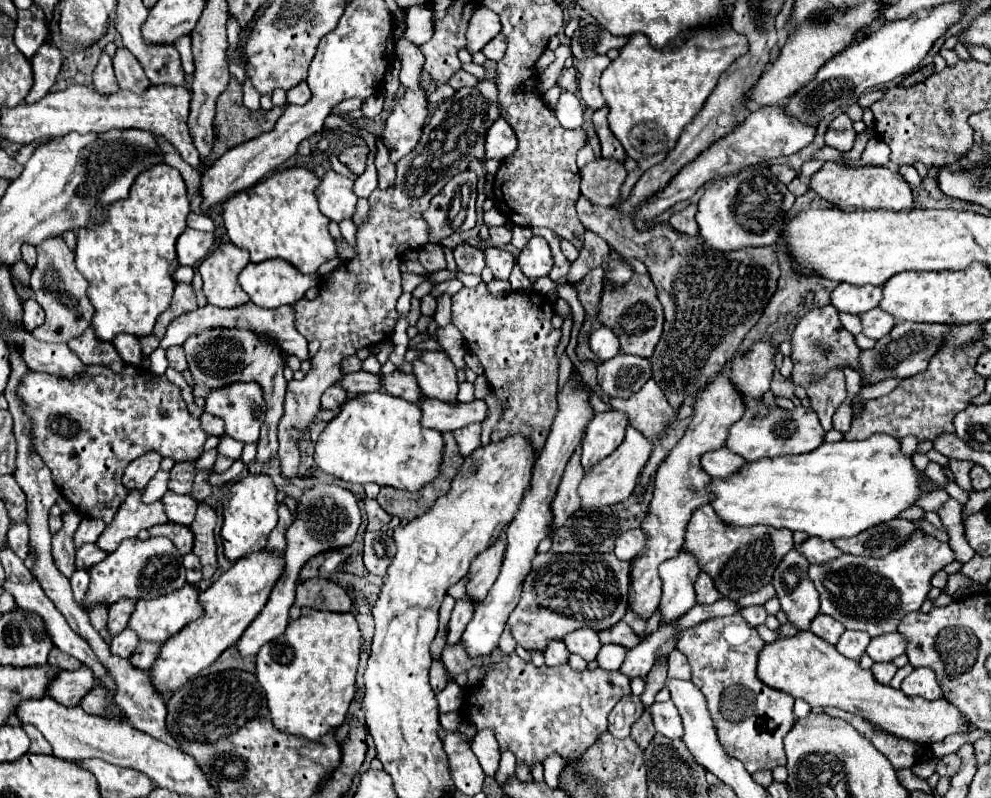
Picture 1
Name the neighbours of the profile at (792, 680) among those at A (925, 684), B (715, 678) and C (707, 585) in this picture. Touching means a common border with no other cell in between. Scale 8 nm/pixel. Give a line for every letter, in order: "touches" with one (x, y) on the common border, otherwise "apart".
A: touches (919, 696)
B: touches (766, 683)
C: apart

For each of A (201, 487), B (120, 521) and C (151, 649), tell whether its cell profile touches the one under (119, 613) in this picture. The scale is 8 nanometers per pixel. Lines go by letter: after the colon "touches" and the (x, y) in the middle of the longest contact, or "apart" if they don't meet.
A: apart
B: apart
C: apart

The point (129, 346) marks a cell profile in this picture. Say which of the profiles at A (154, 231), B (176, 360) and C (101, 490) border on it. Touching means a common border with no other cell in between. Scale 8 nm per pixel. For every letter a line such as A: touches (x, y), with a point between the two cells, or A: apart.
A: touches (126, 333)
B: apart
C: touches (133, 365)

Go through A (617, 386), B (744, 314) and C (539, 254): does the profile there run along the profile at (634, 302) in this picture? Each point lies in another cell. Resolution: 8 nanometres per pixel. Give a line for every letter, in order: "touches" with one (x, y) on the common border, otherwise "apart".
A: touches (635, 355)
B: touches (662, 310)
C: apart

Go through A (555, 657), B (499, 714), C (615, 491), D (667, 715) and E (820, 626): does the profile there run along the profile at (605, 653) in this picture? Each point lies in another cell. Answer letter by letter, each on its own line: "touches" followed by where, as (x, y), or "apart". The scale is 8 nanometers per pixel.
A: apart
B: touches (608, 670)
C: apart
D: apart
E: apart

